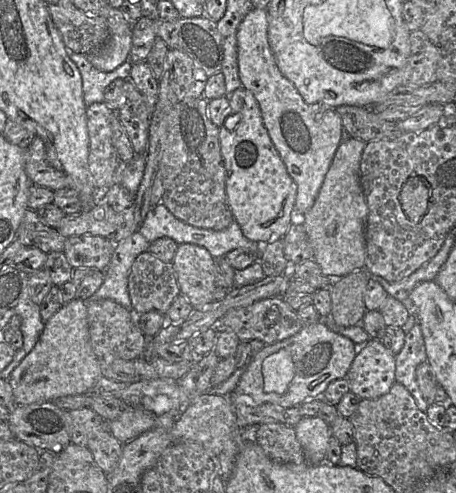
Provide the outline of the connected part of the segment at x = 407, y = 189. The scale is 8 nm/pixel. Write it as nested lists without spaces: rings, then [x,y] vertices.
[[[409,177],[400,192],[401,207],[413,223],[419,223],[428,210],[430,185],[424,177]]]

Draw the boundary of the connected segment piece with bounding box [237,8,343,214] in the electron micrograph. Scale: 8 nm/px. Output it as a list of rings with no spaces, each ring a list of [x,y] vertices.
[[[253,8],[243,19],[237,31],[238,67],[242,86],[251,91],[256,98],[265,128],[286,166],[288,174],[297,185],[295,209],[305,214],[314,205],[325,176],[329,170],[335,152],[342,142],[343,124],[341,116],[335,108],[326,108],[321,112],[321,119],[316,119],[293,83],[279,70],[274,54],[268,41],[268,13],[267,9]]]

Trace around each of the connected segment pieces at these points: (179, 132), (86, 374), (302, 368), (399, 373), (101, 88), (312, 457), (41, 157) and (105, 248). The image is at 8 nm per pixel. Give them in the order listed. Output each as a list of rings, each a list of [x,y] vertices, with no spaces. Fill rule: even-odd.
[[[203,96],[184,100],[166,116],[165,143],[158,165],[164,184],[161,203],[186,224],[221,231],[229,227],[234,219],[226,195],[220,128],[210,120],[207,106],[208,100]]]
[[[74,299],[63,305],[45,324],[34,349],[7,380],[16,405],[29,405],[63,396],[91,394],[101,377],[99,360],[89,336],[86,302]]]
[[[322,322],[304,325],[295,335],[266,344],[254,355],[233,392],[250,396],[258,405],[272,403],[284,408],[298,407],[307,398],[324,393],[332,381],[346,377],[358,347]]]
[[[419,321],[406,333],[404,345],[395,356],[395,360],[395,381],[402,384],[415,399],[417,407],[422,412],[426,412],[429,405],[423,398],[416,380],[417,366],[427,361],[425,342]]]
[[[71,51],[67,52],[70,59],[76,64],[80,71],[83,98],[87,107],[93,103],[103,103],[105,90],[115,79],[125,80],[130,77],[133,63],[128,60],[111,72],[102,72],[91,64],[89,56]]]
[[[303,416],[294,430],[310,465],[327,462],[329,439],[333,435],[330,425],[318,416]]]
[[[38,136],[26,150],[25,172],[32,184],[53,192],[73,188],[73,179],[49,164],[44,141]]]
[[[80,235],[66,238],[64,254],[73,269],[86,267],[105,271],[114,249],[115,244],[104,237]]]

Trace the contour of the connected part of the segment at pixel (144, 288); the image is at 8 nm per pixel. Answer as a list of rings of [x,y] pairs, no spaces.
[[[149,251],[141,253],[132,265],[128,291],[138,316],[152,310],[165,315],[180,294],[173,263],[164,262]]]

